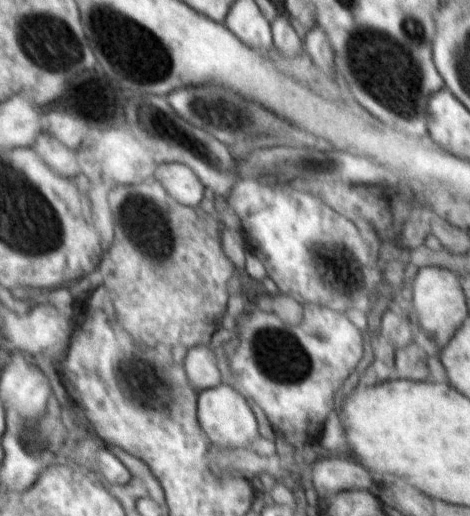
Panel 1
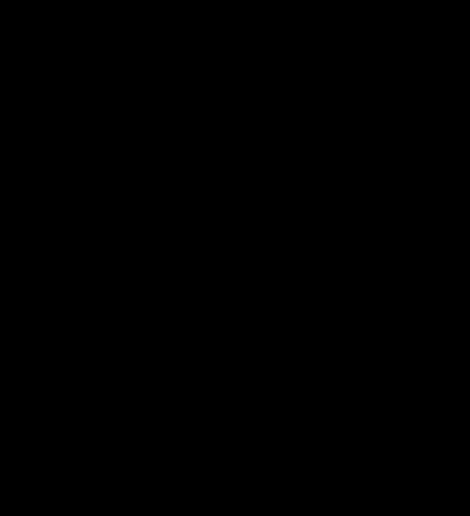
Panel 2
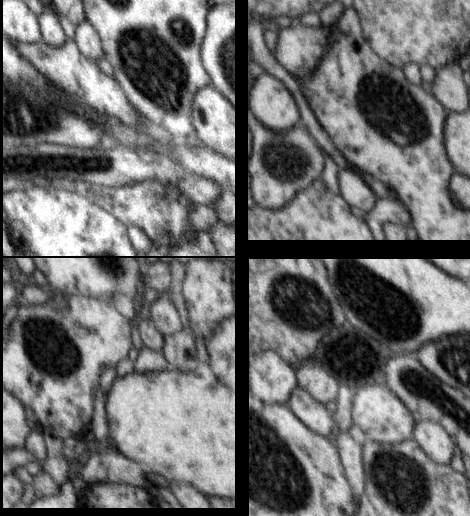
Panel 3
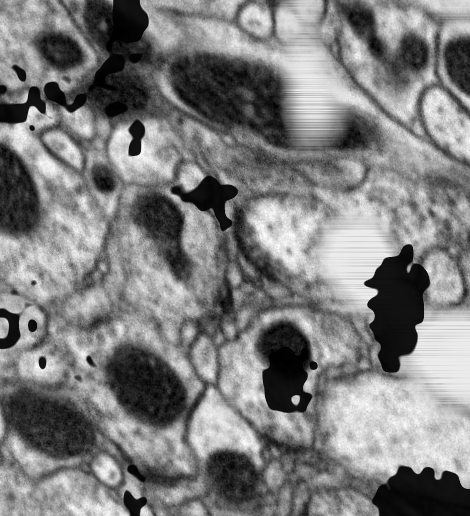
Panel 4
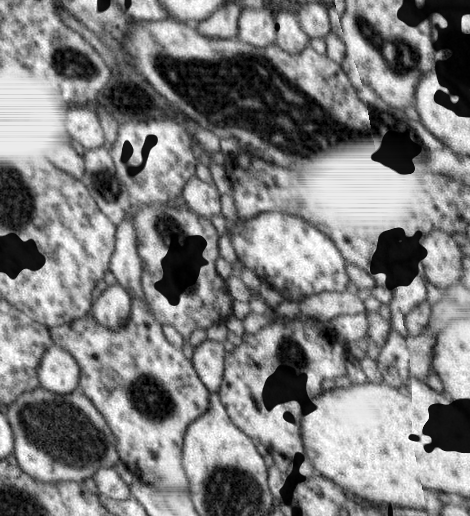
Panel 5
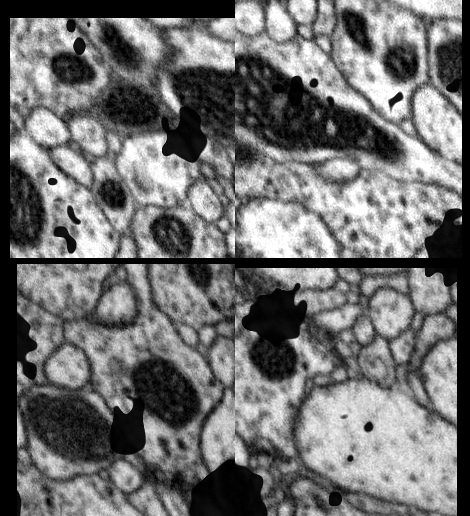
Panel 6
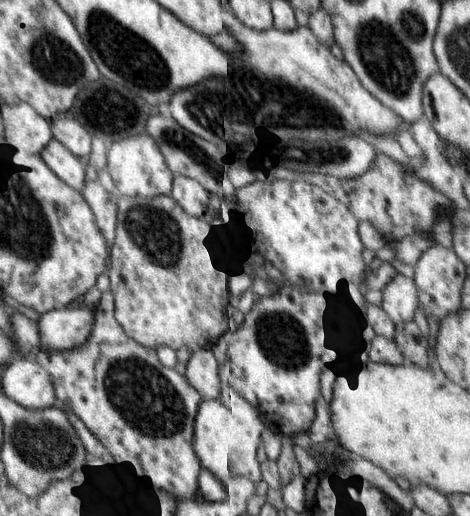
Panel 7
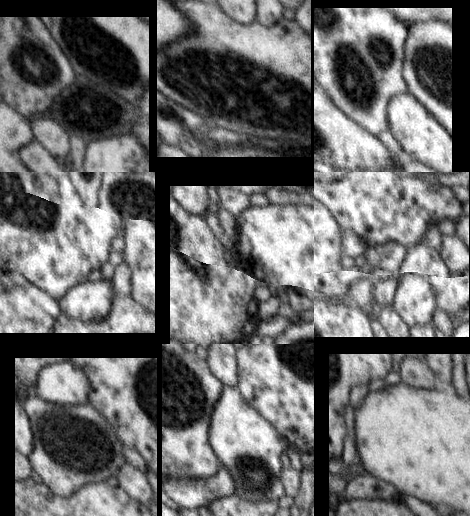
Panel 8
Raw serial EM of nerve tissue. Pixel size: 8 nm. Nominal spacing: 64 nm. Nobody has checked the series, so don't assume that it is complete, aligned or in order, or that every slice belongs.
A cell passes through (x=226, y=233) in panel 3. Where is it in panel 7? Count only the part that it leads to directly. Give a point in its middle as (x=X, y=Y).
(x=468, y=245)

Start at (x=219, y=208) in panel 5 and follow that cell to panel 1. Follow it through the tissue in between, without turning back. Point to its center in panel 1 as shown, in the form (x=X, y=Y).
(x=182, y=182)

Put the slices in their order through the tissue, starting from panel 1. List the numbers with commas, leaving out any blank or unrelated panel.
1, 3, 7, 8, 4, 6, 5

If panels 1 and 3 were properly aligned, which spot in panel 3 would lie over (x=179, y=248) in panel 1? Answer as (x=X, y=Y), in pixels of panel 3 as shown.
(x=428, y=506)

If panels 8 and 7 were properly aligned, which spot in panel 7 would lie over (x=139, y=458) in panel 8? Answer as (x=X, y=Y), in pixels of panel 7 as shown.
(x=110, y=455)

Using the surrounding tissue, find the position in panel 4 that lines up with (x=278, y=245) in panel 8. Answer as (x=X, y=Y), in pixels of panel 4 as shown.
(x=280, y=234)

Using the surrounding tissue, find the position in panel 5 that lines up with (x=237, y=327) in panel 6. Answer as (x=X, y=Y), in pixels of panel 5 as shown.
(x=253, y=330)

